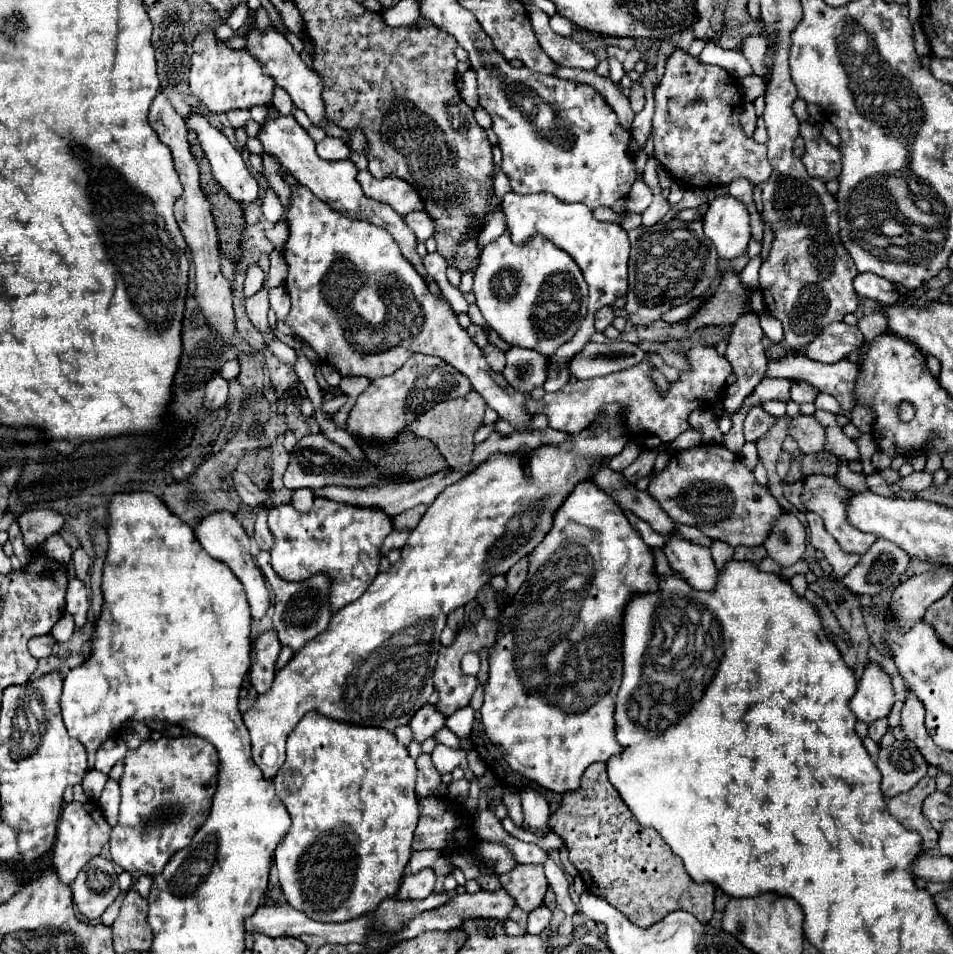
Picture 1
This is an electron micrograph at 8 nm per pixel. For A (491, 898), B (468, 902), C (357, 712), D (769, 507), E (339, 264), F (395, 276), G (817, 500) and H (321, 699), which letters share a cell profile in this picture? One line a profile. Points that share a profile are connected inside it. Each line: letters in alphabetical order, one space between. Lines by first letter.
A B
C H
D
E F
G

